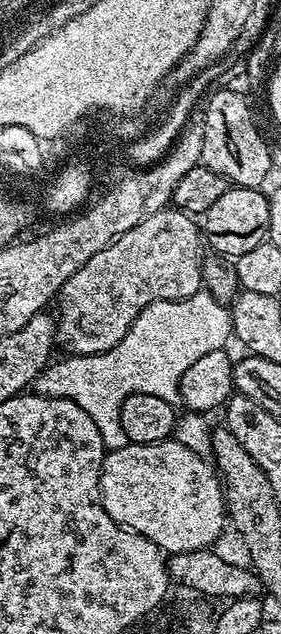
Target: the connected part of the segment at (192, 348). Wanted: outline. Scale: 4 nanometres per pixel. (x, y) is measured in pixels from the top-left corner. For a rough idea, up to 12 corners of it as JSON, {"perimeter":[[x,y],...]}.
{"perimeter":[[211,293],[157,301],[116,347],[55,360],[41,397],[72,399],[106,450],[124,399],[177,402],[196,359],[231,340]]}

